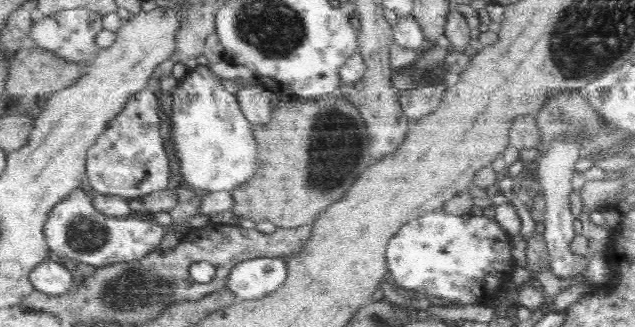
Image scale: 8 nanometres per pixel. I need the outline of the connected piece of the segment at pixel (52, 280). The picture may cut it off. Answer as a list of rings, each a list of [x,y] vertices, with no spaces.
[[[54,257],[43,260],[29,275],[34,290],[58,296],[72,290],[71,265]]]

